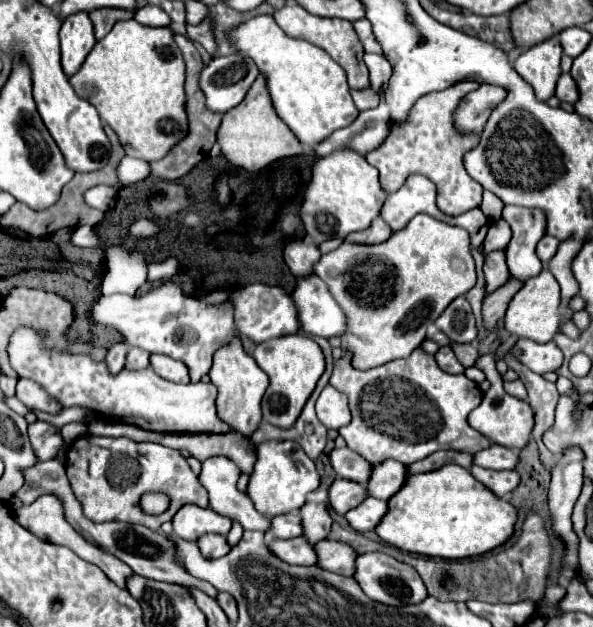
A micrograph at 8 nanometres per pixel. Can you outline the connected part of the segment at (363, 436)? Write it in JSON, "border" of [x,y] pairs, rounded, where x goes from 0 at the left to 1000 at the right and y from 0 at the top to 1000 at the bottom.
{"border":[[[702,557],[685,573],[668,573],[617,592],[597,589],[587,573],[590,566],[580,563],[567,576],[556,601],[556,614],[587,630],[594,656],[590,678],[570,691],[583,700],[587,716],[607,722],[617,735],[637,738],[644,732],[668,732],[685,742],[742,716],[806,722],[830,710],[786,671],[789,659],[813,640],[806,611],[793,608],[782,595],[749,595],[732,566]]]}

